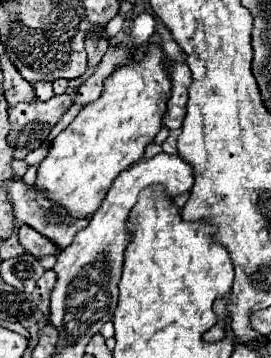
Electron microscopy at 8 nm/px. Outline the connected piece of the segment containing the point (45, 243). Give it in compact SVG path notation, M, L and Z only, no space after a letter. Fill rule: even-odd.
M20 224L18 240L20 240L20 244L22 244L32 256L36 256L36 258L42 258L42 256L48 256L48 254L58 254L56 248L54 248L54 244L52 244L48 238L40 236L36 230L28 228L26 224Z

